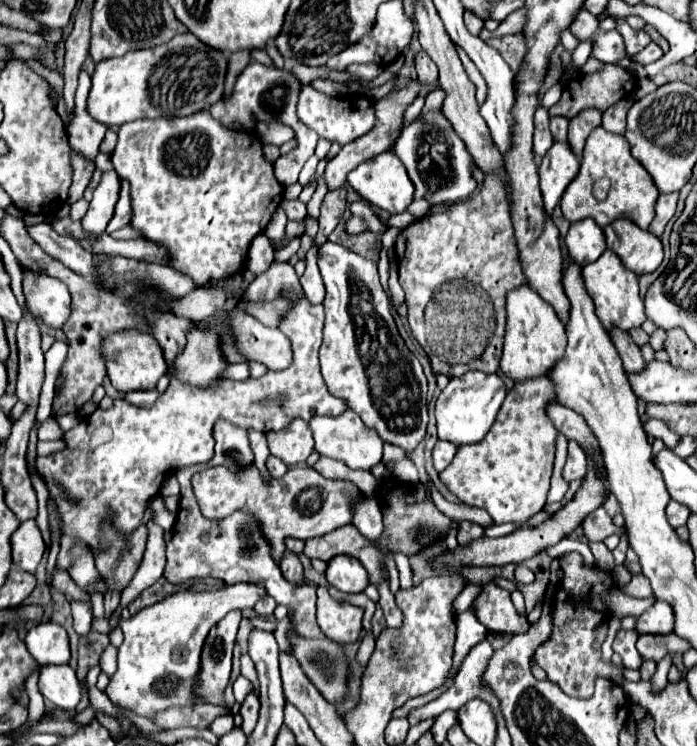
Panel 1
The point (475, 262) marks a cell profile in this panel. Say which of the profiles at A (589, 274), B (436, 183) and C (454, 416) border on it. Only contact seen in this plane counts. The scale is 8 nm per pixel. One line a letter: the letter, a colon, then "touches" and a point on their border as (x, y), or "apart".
A: apart
B: touches (460, 201)
C: touches (485, 372)

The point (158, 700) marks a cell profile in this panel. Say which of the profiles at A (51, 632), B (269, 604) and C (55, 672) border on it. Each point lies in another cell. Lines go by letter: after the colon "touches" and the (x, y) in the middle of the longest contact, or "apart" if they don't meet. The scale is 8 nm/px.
A: apart
B: touches (258, 600)
C: apart

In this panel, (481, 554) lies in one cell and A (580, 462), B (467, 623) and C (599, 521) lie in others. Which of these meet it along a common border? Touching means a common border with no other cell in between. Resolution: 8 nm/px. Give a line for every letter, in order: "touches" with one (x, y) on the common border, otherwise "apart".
A: touches (587, 469)
B: apart
C: touches (590, 513)

